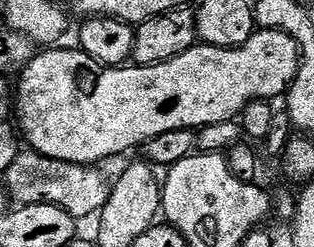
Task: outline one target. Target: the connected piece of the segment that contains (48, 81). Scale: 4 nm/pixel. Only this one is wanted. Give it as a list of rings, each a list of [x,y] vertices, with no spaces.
[[[258,29],[244,45],[239,47],[207,47],[205,45],[195,45],[190,47],[180,57],[172,57],[163,63],[157,63],[151,67],[139,67],[137,65],[123,65],[121,67],[106,67],[103,63],[98,63],[91,55],[84,53],[80,49],[74,51],[58,51],[62,49],[46,49],[41,53],[35,54],[25,67],[21,68],[20,75],[22,80],[16,83],[16,123],[33,150],[42,155],[52,157],[56,161],[72,161],[73,163],[88,163],[91,165],[101,164],[101,159],[110,159],[113,155],[122,155],[125,151],[130,151],[133,147],[141,148],[149,139],[155,139],[160,133],[168,133],[172,129],[197,129],[216,125],[220,121],[229,119],[237,120],[241,116],[242,110],[250,103],[257,99],[274,101],[274,98],[285,96],[293,83],[296,73],[298,72],[298,42],[291,37],[286,31],[281,29]]]

